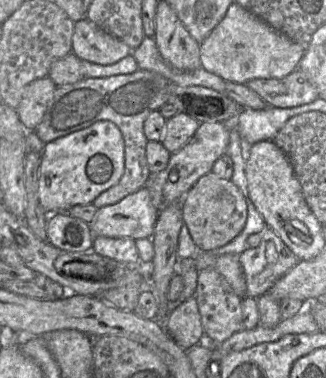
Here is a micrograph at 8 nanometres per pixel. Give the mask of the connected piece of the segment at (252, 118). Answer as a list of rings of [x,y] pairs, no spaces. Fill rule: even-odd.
[[[309,104],[290,108],[268,106],[261,110],[245,107],[238,115],[238,131],[241,139],[250,145],[262,140],[273,140],[290,118],[308,111]]]

